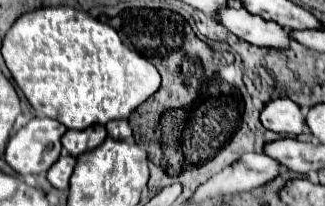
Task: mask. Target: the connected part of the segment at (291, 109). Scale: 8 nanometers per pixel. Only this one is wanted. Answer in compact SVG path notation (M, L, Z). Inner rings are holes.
M277 97L269 101L261 111L261 123L269 131L297 137L303 133L305 115L301 113L299 105L293 103L289 97Z

